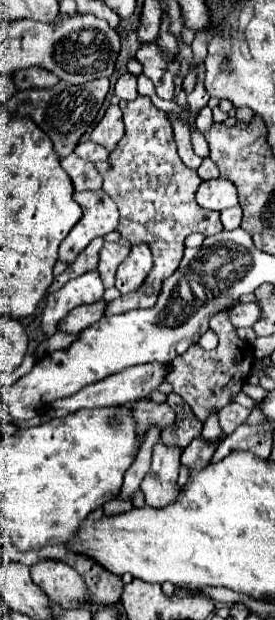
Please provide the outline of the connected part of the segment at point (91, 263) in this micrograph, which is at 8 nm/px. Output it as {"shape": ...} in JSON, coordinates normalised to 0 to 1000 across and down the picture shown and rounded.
{"shape":[[[360,382],[360,385],[338,385],[338,389],[324,392],[324,398],[316,398],[302,408],[280,411],[273,424],[258,424],[258,427],[236,434],[236,440],[222,440],[215,447],[200,447],[200,456],[185,460],[178,473],[222,466],[251,450],[273,450],[273,447],[287,447],[287,444],[302,444],[302,440],[316,440],[316,437],[353,434],[367,395],[375,395],[375,385],[367,385],[367,382]]]}

